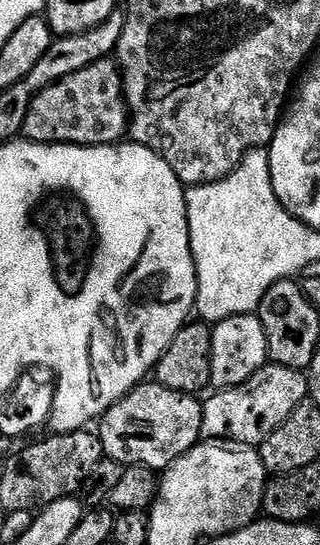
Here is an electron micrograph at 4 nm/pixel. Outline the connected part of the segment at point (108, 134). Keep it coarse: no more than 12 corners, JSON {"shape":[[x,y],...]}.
{"shape":[[108,58],[49,86],[22,135],[35,144],[114,145],[129,113]]}

